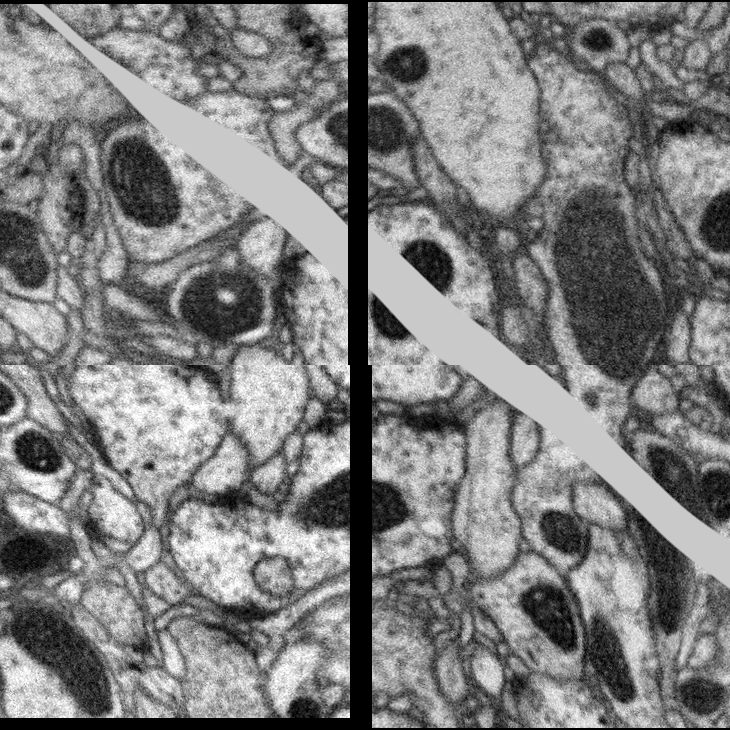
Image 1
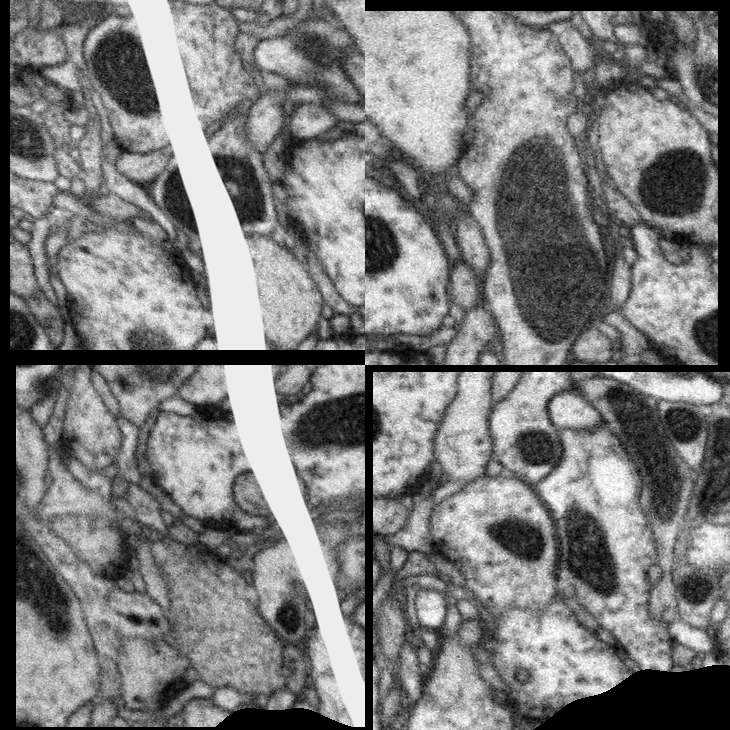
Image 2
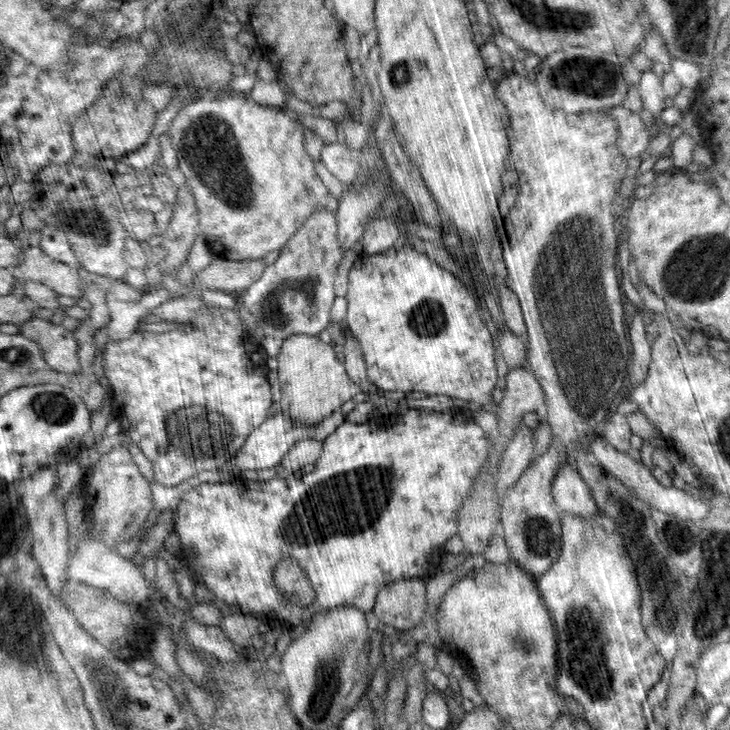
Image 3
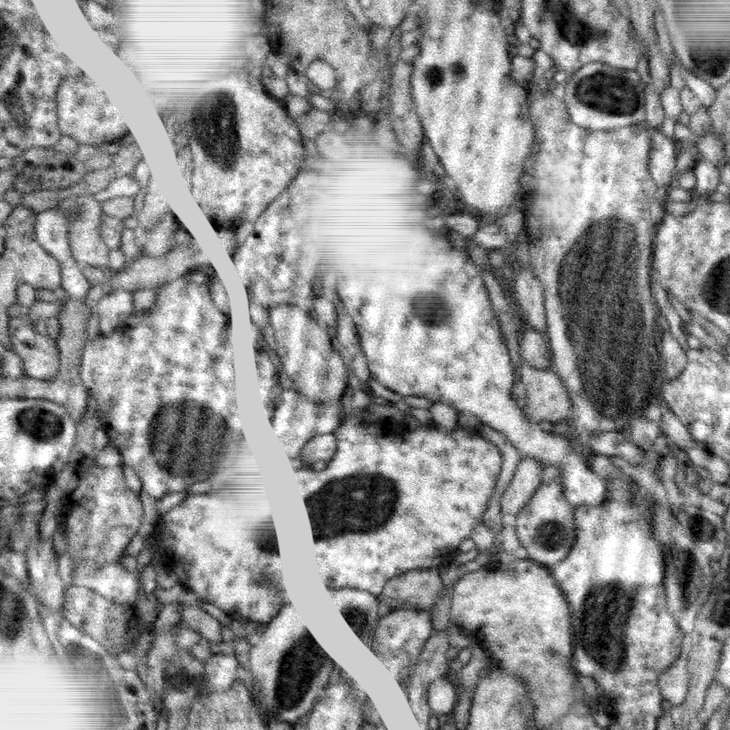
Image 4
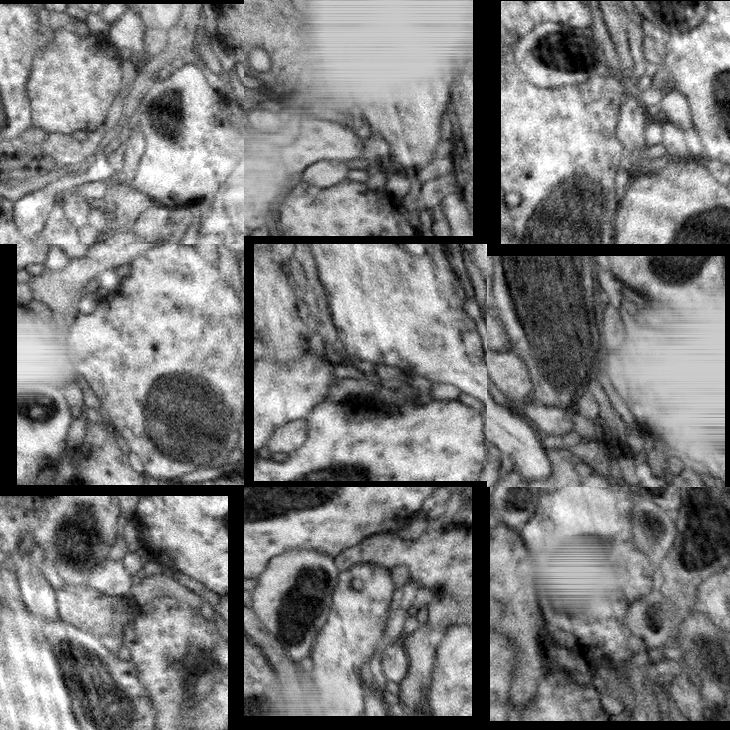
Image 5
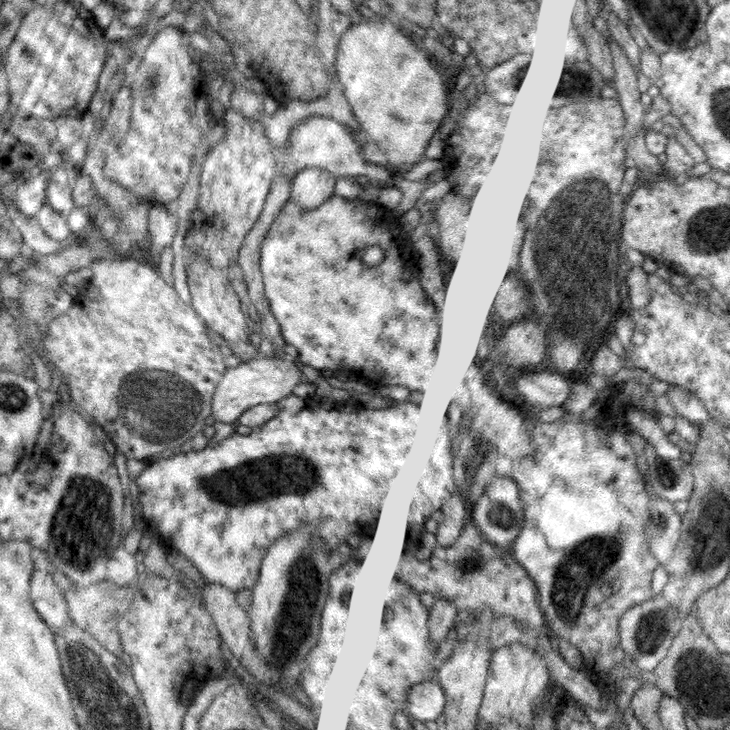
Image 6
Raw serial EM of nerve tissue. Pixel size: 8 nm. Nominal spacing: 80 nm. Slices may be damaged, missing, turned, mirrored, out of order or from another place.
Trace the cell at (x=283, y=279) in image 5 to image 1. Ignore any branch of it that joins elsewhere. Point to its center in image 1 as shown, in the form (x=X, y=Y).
(x=272, y=390)

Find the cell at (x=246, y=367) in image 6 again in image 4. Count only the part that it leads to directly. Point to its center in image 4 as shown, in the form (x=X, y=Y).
(x=297, y=420)

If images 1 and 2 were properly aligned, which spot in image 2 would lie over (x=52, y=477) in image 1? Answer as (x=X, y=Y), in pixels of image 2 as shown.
(x=32, y=373)

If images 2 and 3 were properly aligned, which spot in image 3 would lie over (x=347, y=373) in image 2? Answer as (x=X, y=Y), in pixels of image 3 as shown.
(x=362, y=445)

